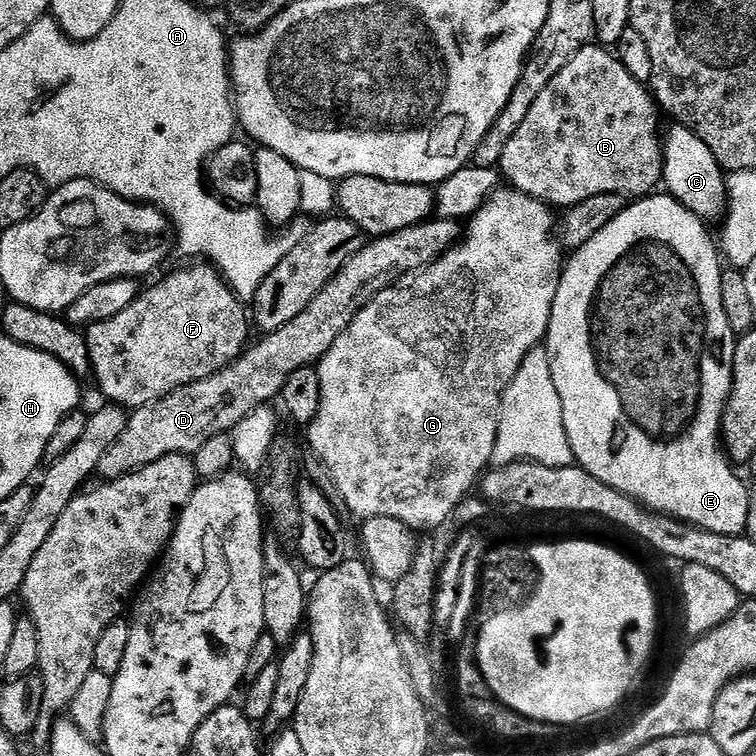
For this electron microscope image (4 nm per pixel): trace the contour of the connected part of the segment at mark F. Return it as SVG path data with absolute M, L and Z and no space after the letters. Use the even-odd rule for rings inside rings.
M192 262L184 267L188 268L180 268L177 272L170 273L165 280L158 281L153 288L145 287L129 308L122 310L122 314L118 314L114 319L92 324L87 327L86 335L88 337L88 349L90 350L94 381L96 380L97 386L100 387L101 394L108 399L105 401L111 402L113 405L125 410L145 408L147 404L158 402L162 398L169 396L171 392L177 392L179 388L185 388L188 384L193 384L202 378L212 376L215 372L221 372L221 370L227 368L233 360L240 359L242 353L245 351L246 345L249 343L249 341L247 342L248 324L250 328L249 313L248 316L244 313L244 308L246 308L245 301L237 296L236 291L225 282L223 276L220 275L218 269L213 265L207 262Z

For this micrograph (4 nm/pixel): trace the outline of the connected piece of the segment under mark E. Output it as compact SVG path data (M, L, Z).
M653 194L629 203L603 228L590 238L581 248L571 253L572 261L563 265L560 273L558 294L548 323L546 351L550 358L550 370L554 374L554 390L562 398L562 422L566 426L566 438L572 447L575 463L586 469L598 482L606 482L614 490L636 500L641 506L659 512L661 516L672 516L675 520L685 520L696 528L714 534L743 536L748 526L750 489L740 481L737 469L722 447L721 424L724 408L732 390L732 371L738 337L730 330L726 310L722 306L722 256L718 244L712 241L705 221L699 220L686 206L682 206L672 196Z

